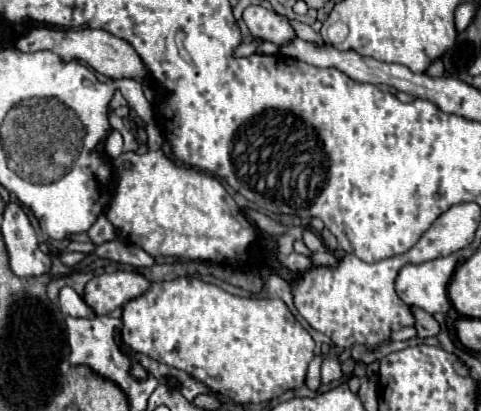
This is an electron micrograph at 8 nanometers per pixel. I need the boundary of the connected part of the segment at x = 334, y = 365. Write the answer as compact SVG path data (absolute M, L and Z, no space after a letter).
M323 358L323 364L321 364L321 378L323 378L323 384L329 384L329 382L335 382L335 380L341 380L343 378L343 372L341 372L341 364L337 358Z

